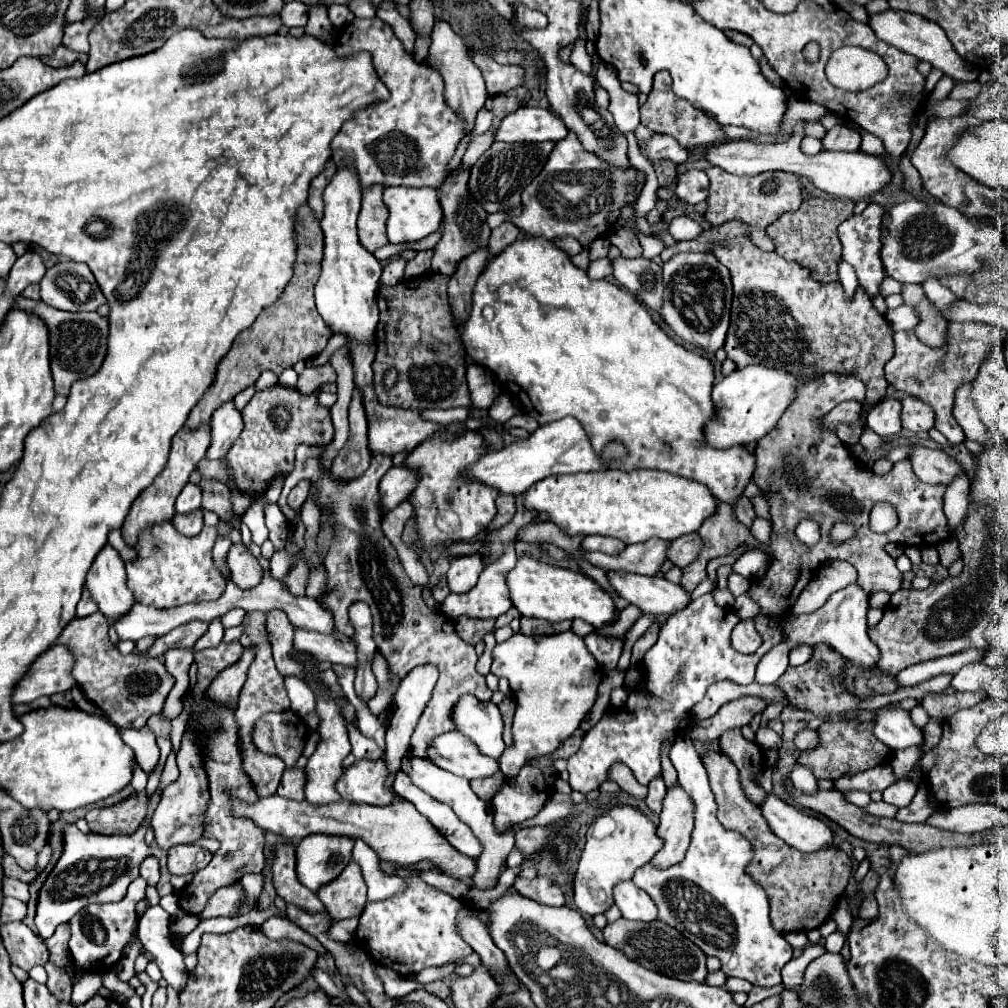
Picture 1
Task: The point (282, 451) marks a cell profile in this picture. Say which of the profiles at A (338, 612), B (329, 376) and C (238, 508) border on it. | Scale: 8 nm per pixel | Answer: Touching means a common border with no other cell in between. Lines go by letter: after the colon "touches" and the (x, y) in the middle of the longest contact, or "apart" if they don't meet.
A: touches (295, 453)
B: touches (302, 392)
C: touches (241, 490)

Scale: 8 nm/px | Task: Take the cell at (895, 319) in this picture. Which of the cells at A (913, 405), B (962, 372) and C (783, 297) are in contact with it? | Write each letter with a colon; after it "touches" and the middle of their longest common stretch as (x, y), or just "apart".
A: apart
B: touches (903, 329)
C: touches (889, 323)

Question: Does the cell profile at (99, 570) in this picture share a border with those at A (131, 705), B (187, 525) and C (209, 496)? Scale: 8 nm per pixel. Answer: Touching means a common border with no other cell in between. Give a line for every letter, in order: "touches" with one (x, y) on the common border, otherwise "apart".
A: touches (104, 615)
B: apart
C: apart

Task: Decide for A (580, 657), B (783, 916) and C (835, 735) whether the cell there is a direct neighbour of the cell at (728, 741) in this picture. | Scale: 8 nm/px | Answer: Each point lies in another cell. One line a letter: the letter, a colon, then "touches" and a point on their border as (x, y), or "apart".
A: apart
B: touches (739, 779)
C: apart

